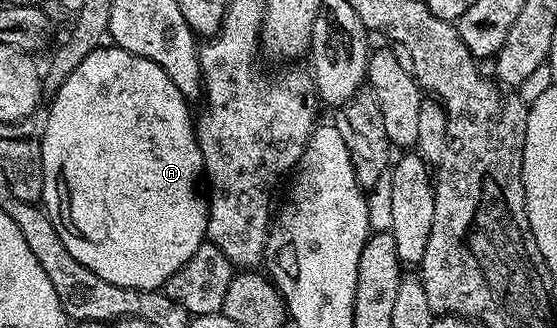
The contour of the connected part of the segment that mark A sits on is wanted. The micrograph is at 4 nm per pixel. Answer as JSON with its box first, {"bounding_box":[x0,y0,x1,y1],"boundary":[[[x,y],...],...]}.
{"bounding_box":[41,47,207,291],"boundary":[[[100,47],[87,55],[69,79],[61,85],[50,100],[51,110],[47,113],[47,126],[41,129],[43,143],[43,199],[42,208],[53,223],[65,251],[77,259],[93,275],[105,279],[122,289],[149,289],[159,291],[166,286],[167,280],[186,263],[204,244],[207,236],[207,207],[201,196],[201,174],[203,173],[203,156],[199,150],[199,140],[195,138],[195,121],[193,109],[187,98],[177,91],[177,83],[149,59],[141,59],[129,51],[118,47]]]}

